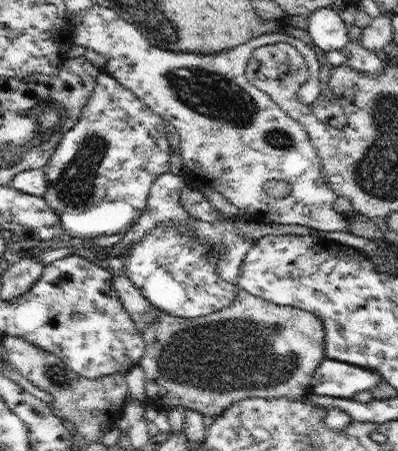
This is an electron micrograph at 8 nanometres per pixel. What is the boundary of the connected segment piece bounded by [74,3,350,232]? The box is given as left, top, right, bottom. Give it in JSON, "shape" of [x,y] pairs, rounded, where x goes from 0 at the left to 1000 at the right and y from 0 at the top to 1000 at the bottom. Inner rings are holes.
{"shape":[[[234,7],[226,18],[219,18],[198,35],[204,44],[188,58],[186,93],[193,100],[214,102],[219,109],[239,111],[246,120],[256,120],[266,129],[266,140],[261,144],[261,155],[276,162],[302,186],[309,186],[317,195],[324,195],[349,222],[362,224],[394,255],[402,255],[417,271],[435,275],[447,290],[452,302],[452,346],[457,346],[457,370],[452,388],[462,392],[465,408],[477,417],[503,419],[508,412],[523,412],[543,426],[560,430],[568,441],[573,441],[593,461],[613,470],[631,475],[631,483],[638,488],[658,488],[663,494],[704,494],[704,497],[756,497],[759,501],[776,501],[791,510],[814,510],[819,514],[829,512],[874,512],[879,479],[864,479],[849,472],[839,463],[839,446],[847,435],[844,428],[822,410],[814,392],[807,384],[804,348],[796,339],[794,326],[784,319],[776,297],[764,288],[764,282],[744,271],[719,246],[701,237],[693,224],[683,224],[676,211],[668,211],[658,200],[643,195],[616,166],[616,151],[621,149],[621,137],[626,135],[631,115],[653,102],[673,98],[704,98],[704,93],[719,93],[734,98],[766,129],[774,160],[779,171],[769,182],[751,195],[751,217],[759,226],[771,226],[776,233],[799,220],[804,208],[804,177],[802,177],[802,149],[807,137],[799,135],[794,126],[794,115],[781,109],[766,93],[741,84],[734,78],[719,78],[711,73],[668,73],[653,80],[641,80],[628,86],[618,98],[603,98],[603,102],[590,102],[588,106],[575,106],[573,111],[558,111],[543,120],[472,120],[472,115],[432,115],[412,111],[410,106],[397,106],[374,95],[374,89],[357,75],[357,69],[339,55],[322,49],[314,40],[307,40],[299,31],[291,31],[289,22],[271,16],[251,13],[249,9]],[[673,399],[714,399],[724,412],[729,412],[729,426],[709,439],[691,439],[678,435],[668,421],[663,421],[663,406]]]}

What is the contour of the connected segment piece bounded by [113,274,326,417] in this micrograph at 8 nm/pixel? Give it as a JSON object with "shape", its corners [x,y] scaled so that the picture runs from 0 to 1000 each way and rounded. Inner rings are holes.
{"shape":[[[312,608],[284,614],[284,636],[364,758],[364,785],[349,812],[364,831],[374,900],[465,900],[510,922],[540,925],[583,894],[623,880],[759,885],[779,871],[789,825],[819,792],[817,729],[794,698],[636,656],[601,632],[583,676],[487,707],[392,687]]]}

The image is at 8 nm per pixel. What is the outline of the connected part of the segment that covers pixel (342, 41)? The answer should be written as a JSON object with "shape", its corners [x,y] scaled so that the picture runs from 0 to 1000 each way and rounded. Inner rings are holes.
{"shape":[[[837,18],[794,20],[779,31],[776,75],[789,98],[817,115],[859,111],[877,98],[874,60]]]}

